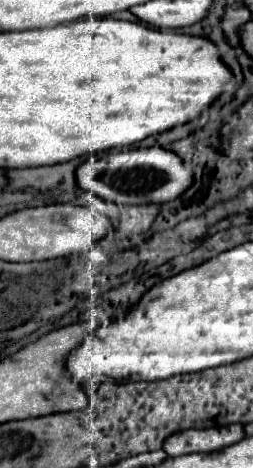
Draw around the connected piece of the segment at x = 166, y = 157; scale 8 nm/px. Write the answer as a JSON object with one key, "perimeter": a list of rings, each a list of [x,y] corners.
{"perimeter":[[[163,147],[127,149],[107,153],[101,159],[91,157],[77,169],[77,181],[85,191],[117,205],[161,205],[181,197],[193,183],[195,175],[187,163]]]}

